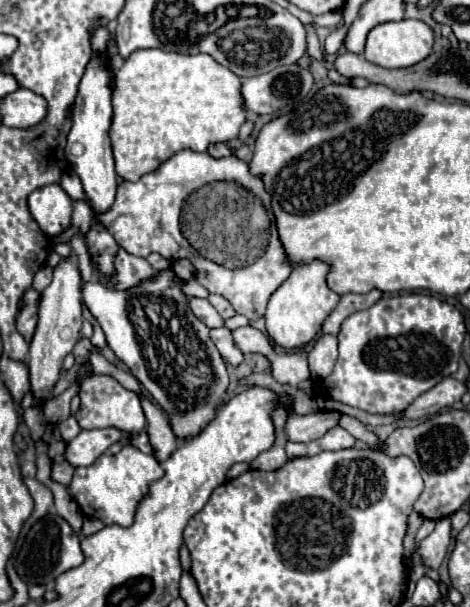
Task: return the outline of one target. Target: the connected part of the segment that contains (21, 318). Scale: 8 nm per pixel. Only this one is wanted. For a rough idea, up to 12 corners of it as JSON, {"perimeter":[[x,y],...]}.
{"perimeter":[[34,288],[24,292],[24,308],[16,318],[18,332],[32,340],[40,294]]}

